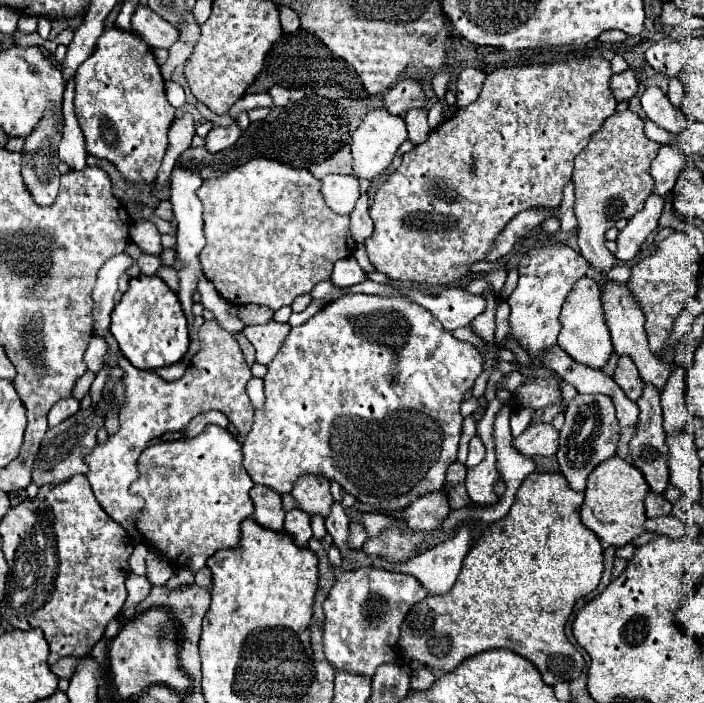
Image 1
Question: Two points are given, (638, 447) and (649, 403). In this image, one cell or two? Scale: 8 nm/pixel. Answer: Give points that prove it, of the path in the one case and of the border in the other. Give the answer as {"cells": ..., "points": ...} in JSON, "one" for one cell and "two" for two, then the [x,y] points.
{"cells":"one","points":[[643,425]]}

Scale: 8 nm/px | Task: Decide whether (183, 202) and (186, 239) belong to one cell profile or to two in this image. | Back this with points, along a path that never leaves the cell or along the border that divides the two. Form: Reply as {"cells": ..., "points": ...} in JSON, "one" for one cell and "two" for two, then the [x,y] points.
{"cells":"one","points":[[187,221]]}

